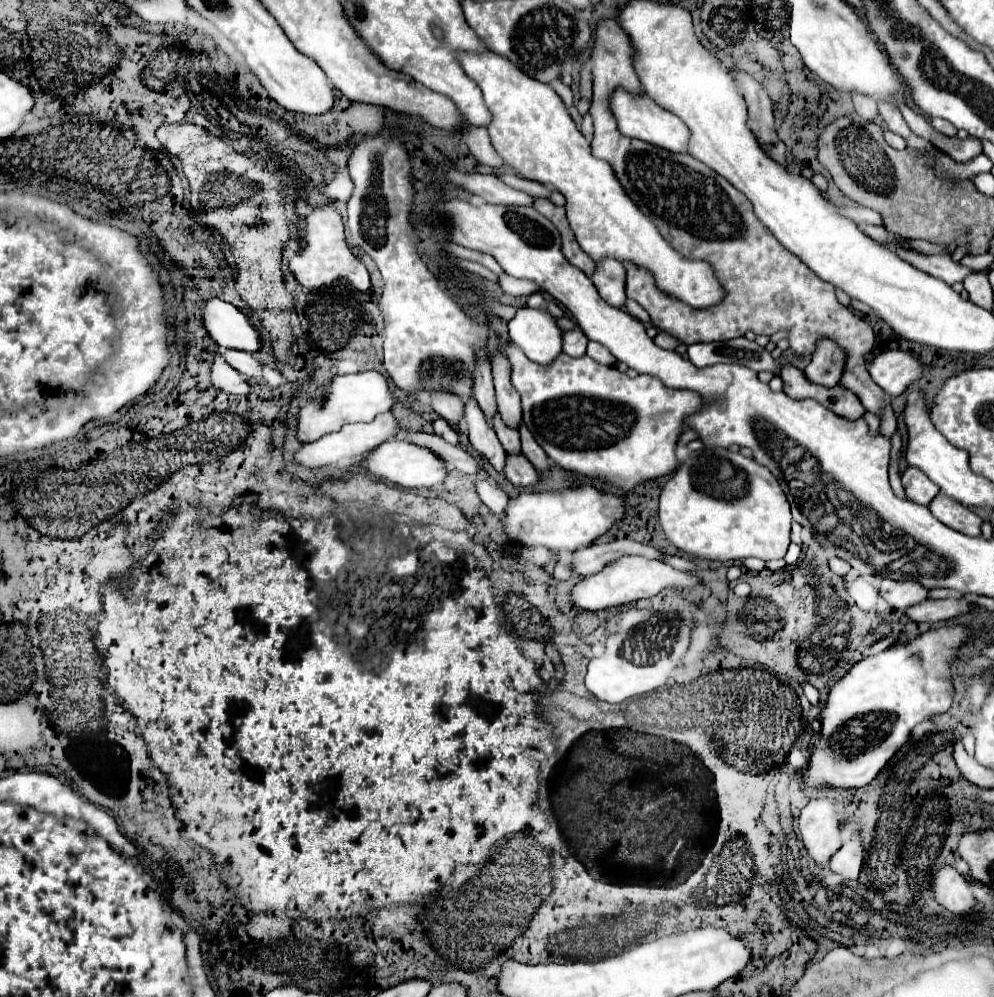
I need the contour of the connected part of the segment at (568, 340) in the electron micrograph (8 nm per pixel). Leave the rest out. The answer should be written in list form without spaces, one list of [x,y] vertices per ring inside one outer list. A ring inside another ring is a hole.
[[[580,329],[562,333],[562,351],[568,353],[570,357],[582,357],[586,353],[586,345],[588,345],[588,337]]]

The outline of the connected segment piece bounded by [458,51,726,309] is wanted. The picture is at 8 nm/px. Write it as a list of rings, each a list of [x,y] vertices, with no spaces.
[[[492,51],[482,53],[482,55],[458,53],[458,59],[462,61],[466,75],[472,81],[476,81],[476,85],[482,89],[484,101],[494,115],[492,123],[488,125],[488,133],[490,133],[494,149],[520,177],[538,181],[550,189],[560,191],[566,197],[568,223],[576,235],[580,249],[594,263],[598,263],[606,257],[612,257],[620,263],[634,263],[634,265],[646,269],[648,273],[652,273],[654,283],[658,285],[660,291],[668,293],[674,299],[680,299],[682,303],[686,303],[694,309],[706,309],[710,305],[718,305],[724,299],[726,291],[722,289],[722,283],[716,279],[712,265],[706,261],[680,257],[680,253],[674,247],[670,247],[670,243],[658,233],[658,227],[638,209],[638,205],[634,205],[634,201],[630,201],[630,197],[626,197],[626,191],[618,185],[618,177],[614,177],[614,171],[610,169],[610,165],[606,165],[606,161],[596,159],[590,153],[590,143],[580,133],[580,129],[568,115],[562,99],[554,93],[554,89],[550,85],[534,81],[532,77],[526,77],[506,57],[498,57]]]

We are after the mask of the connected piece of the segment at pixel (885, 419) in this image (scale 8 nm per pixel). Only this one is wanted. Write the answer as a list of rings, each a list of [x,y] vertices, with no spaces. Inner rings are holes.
[[[887,402],[883,411],[884,413],[880,422],[880,433],[886,438],[891,439],[897,428],[897,419],[889,402]]]

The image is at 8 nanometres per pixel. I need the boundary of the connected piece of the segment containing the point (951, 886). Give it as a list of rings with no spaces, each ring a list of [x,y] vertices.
[[[950,865],[936,873],[932,889],[936,901],[954,915],[966,915],[976,903],[970,891],[970,883]]]

